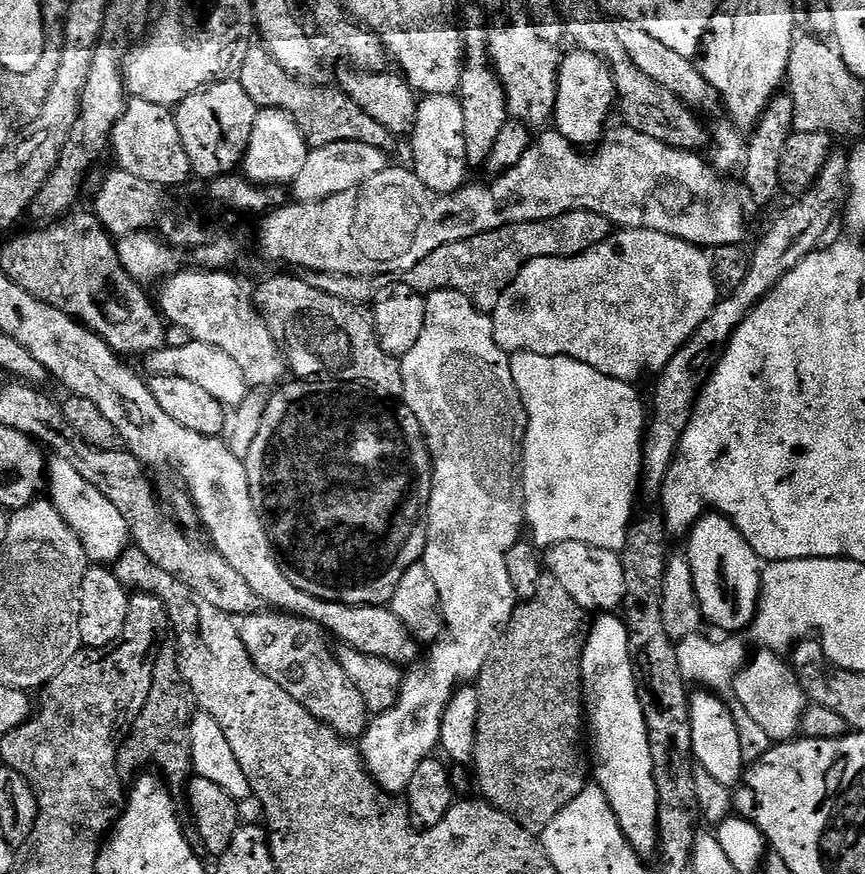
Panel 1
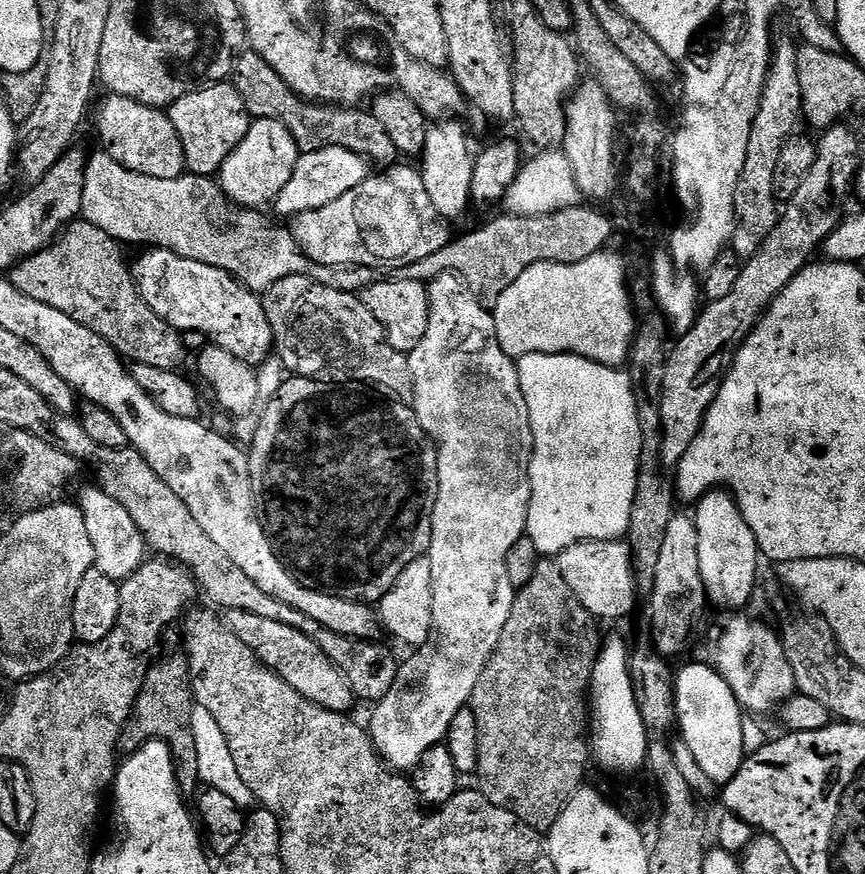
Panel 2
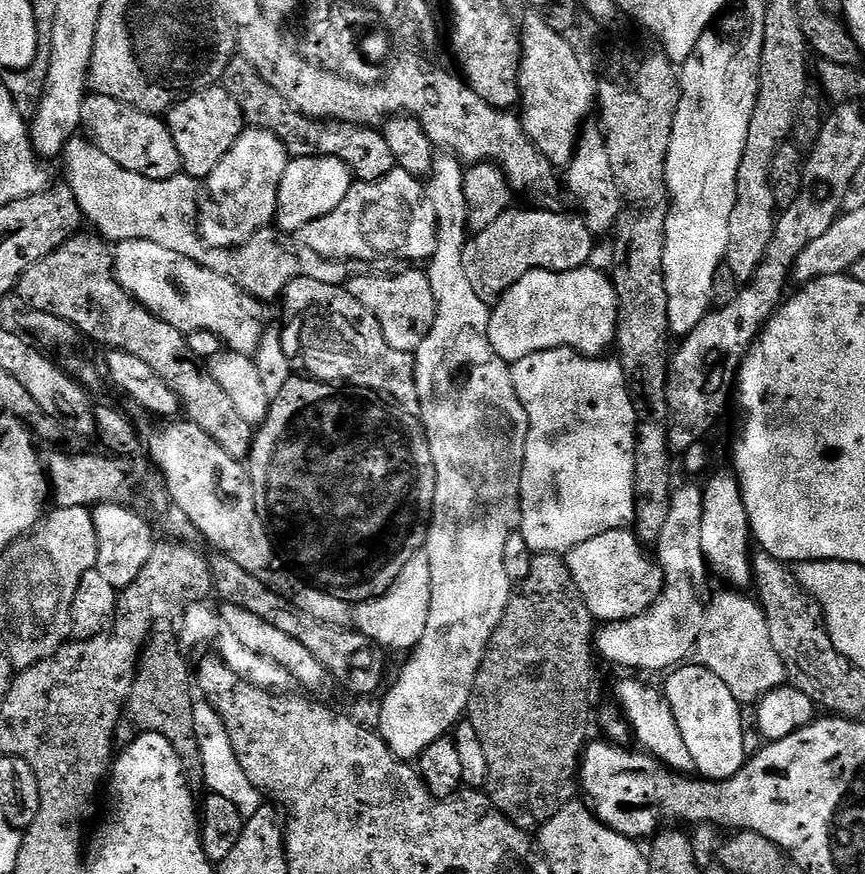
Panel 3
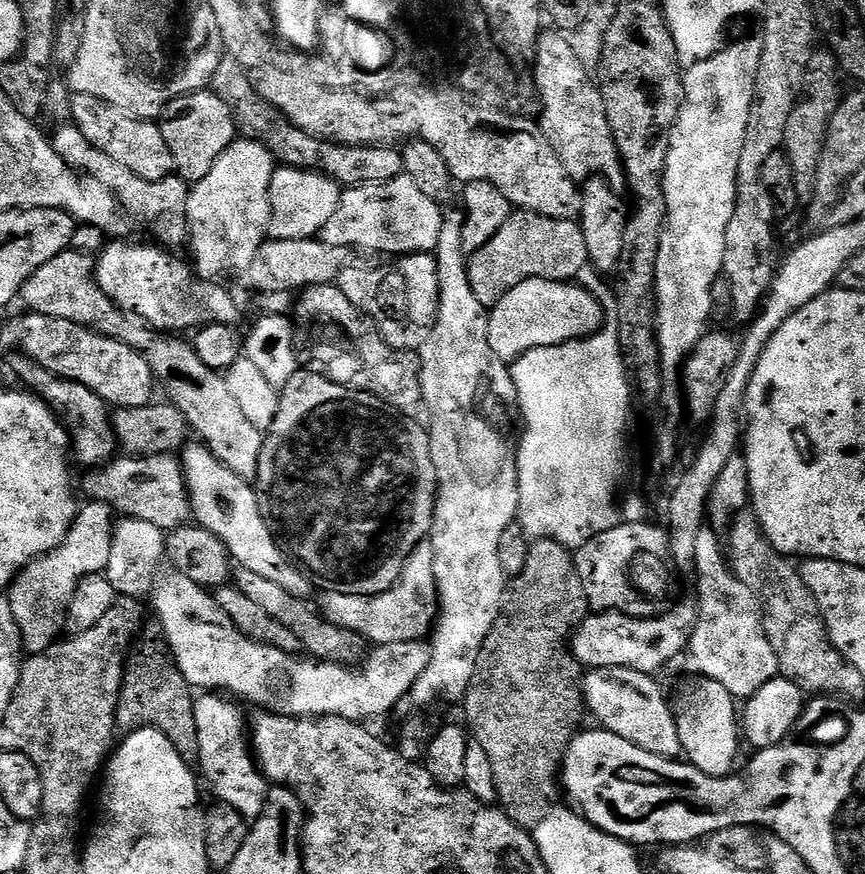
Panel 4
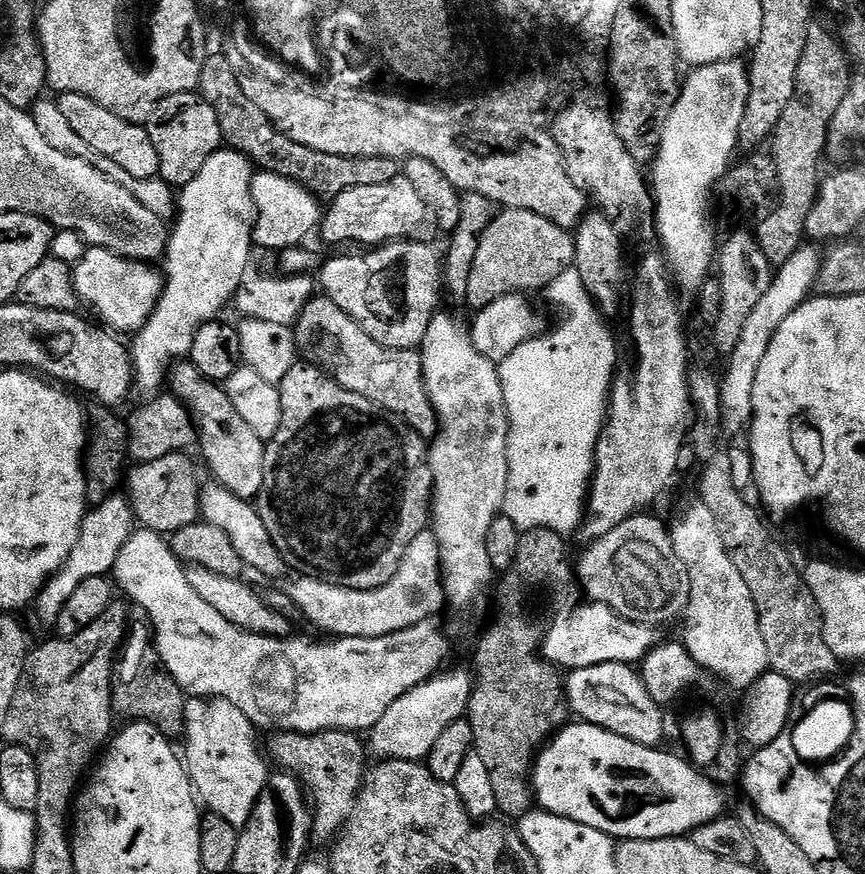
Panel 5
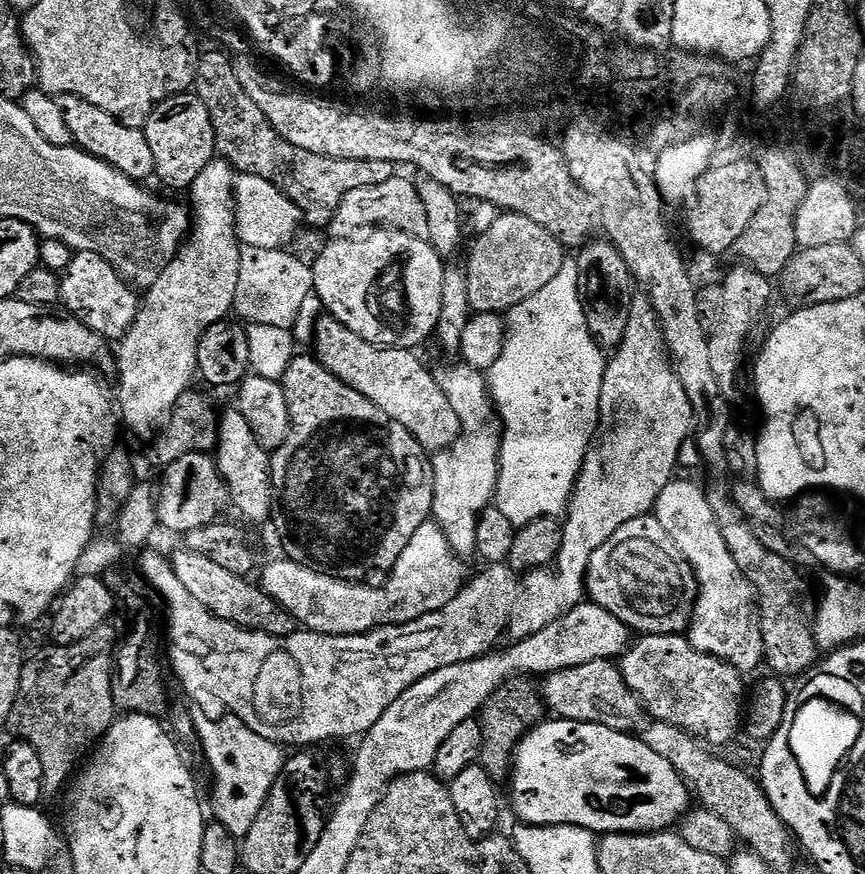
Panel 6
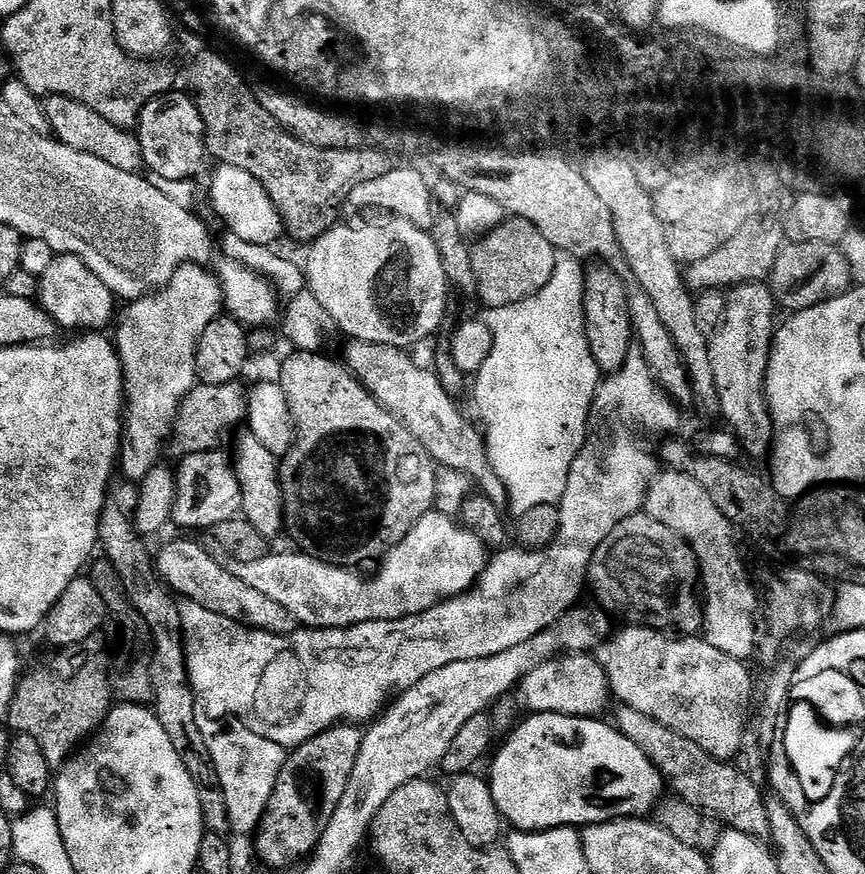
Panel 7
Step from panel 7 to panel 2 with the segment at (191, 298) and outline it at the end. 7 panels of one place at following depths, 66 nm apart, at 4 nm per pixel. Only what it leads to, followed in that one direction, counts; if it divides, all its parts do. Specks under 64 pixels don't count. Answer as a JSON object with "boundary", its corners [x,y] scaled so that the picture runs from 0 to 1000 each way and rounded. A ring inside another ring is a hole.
{"boundary":[[[292,136],[287,144],[284,158],[261,181],[252,198],[252,214],[269,235],[282,240],[301,240],[321,227],[326,213],[335,208],[340,190],[349,175],[340,162],[338,150],[320,137]]]}

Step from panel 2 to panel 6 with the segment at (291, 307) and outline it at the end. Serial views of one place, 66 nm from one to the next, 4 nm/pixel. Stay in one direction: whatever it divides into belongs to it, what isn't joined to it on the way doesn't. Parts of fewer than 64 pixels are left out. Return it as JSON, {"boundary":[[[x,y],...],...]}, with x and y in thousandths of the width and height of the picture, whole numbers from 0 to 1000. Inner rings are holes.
{"boundary":[[[375,359],[371,363],[361,380],[360,398],[369,416],[400,437],[400,442],[428,455],[428,460],[432,460],[442,474],[455,478],[460,487],[469,487],[491,517],[512,517],[527,505],[532,499],[529,474],[525,474],[525,465],[520,465],[509,445],[501,422],[495,422],[477,399],[440,398],[438,394],[423,391],[423,387],[414,387],[409,378],[395,373],[385,362]]]}

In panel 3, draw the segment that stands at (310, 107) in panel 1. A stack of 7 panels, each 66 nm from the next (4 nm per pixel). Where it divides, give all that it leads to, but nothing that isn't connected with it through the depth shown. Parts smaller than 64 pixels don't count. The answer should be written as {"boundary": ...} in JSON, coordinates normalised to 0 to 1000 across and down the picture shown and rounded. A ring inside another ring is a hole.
{"boundary":[[[281,66],[265,69],[257,98],[267,108],[271,117],[275,117],[275,121],[282,128],[283,138],[290,145],[309,146],[310,150],[319,152],[334,180],[385,178],[400,185],[408,203],[423,211],[446,205],[458,191],[455,176],[451,176],[451,162],[446,162],[443,150],[393,137],[363,137],[360,133],[350,133],[317,103],[317,98],[310,97],[294,76]]]}

